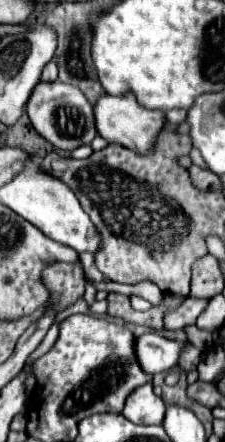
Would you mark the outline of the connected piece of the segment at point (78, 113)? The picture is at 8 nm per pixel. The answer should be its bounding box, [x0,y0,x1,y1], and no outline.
[26,82,96,150]

